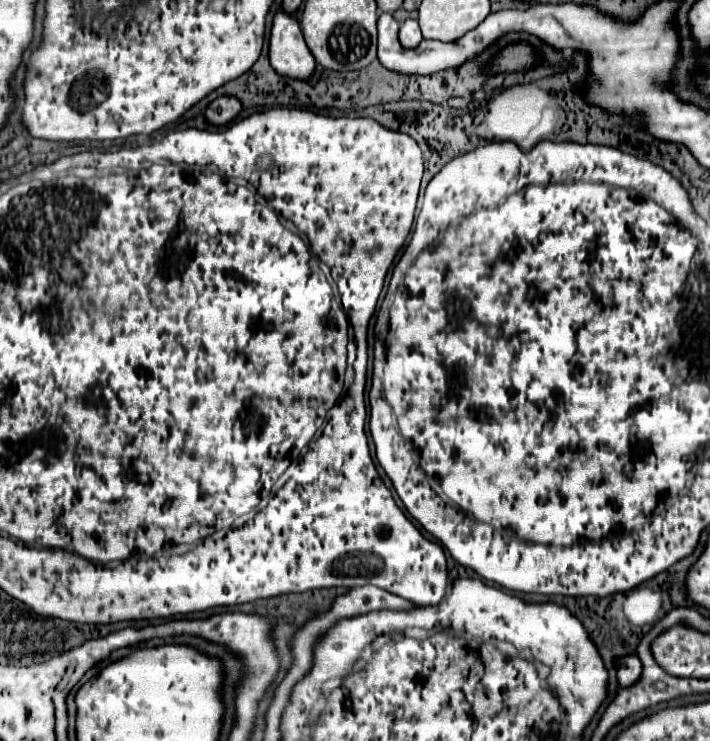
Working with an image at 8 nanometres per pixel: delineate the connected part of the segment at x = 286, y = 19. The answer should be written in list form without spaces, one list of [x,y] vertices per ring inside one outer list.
[[[277,8],[269,36],[271,66],[289,78],[309,78],[315,70],[315,58],[309,52],[299,22],[293,14]]]

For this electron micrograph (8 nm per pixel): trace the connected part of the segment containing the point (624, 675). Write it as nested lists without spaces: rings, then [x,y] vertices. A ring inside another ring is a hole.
[[[625,654],[619,658],[617,680],[621,686],[631,686],[635,678],[639,678],[639,674],[641,674],[641,662],[635,654]]]

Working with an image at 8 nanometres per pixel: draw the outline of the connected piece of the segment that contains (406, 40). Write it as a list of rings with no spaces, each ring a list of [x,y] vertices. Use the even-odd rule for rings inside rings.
[[[405,20],[399,28],[399,42],[405,46],[405,48],[415,48],[419,46],[419,42],[423,40],[421,36],[421,30],[419,30],[419,24],[417,20]]]

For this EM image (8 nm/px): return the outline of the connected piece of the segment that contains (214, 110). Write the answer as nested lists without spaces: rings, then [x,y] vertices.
[[[219,96],[207,106],[207,120],[211,124],[227,124],[241,112],[241,102],[235,96]]]

